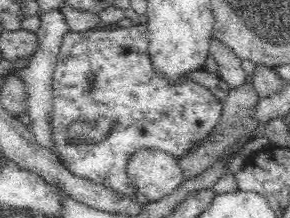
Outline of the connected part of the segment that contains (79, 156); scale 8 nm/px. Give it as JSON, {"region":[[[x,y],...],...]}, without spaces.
{"region":[[[138,22],[137,25],[118,29],[103,28],[85,30],[83,32],[68,31],[63,37],[60,46],[60,53],[53,72],[52,83],[54,100],[52,101],[52,120],[50,121],[50,126],[52,127],[52,138],[54,141],[53,154],[55,154],[75,176],[85,178],[95,184],[101,184],[109,189],[113,189],[113,191],[122,196],[129,196],[134,199],[138,189],[132,184],[129,175],[126,173],[129,158],[143,148],[157,148],[176,158],[183,156],[185,152],[190,151],[189,148],[191,148],[191,144],[199,143],[214,131],[221,118],[223,108],[223,104],[221,104],[205,86],[201,86],[201,84],[197,84],[197,82],[189,78],[183,80],[183,82],[170,82],[167,78],[164,78],[161,73],[156,72],[149,55],[147,32],[148,28],[145,22]]]}

